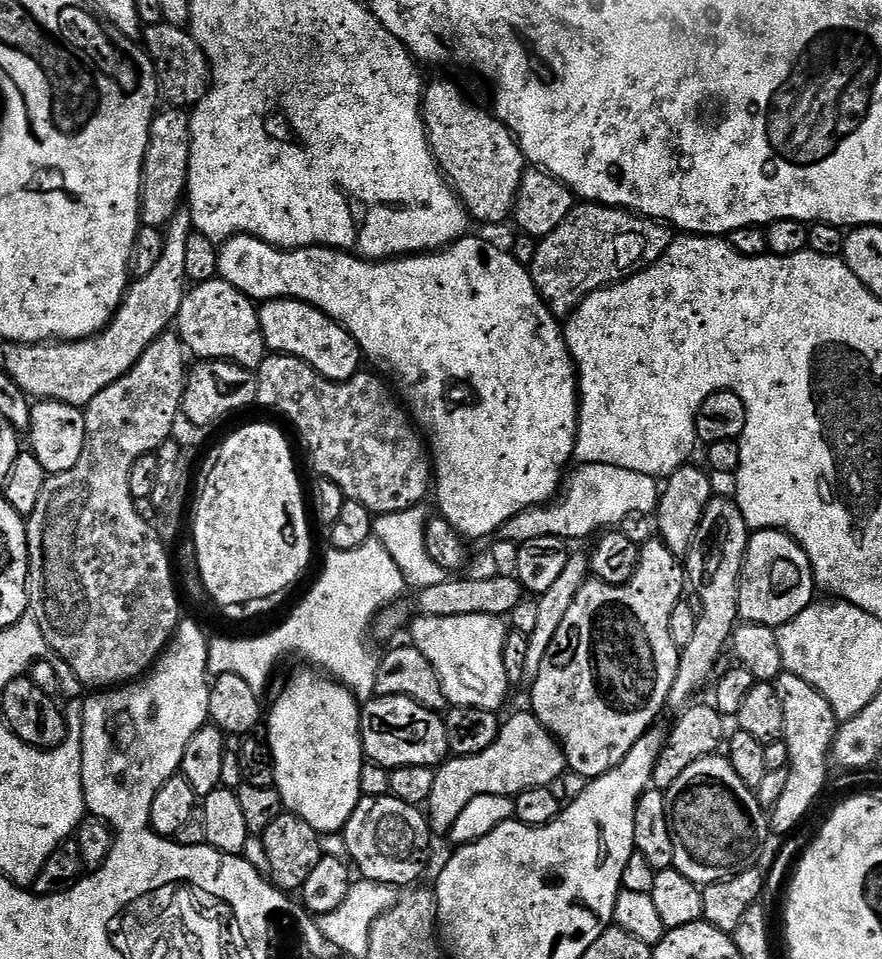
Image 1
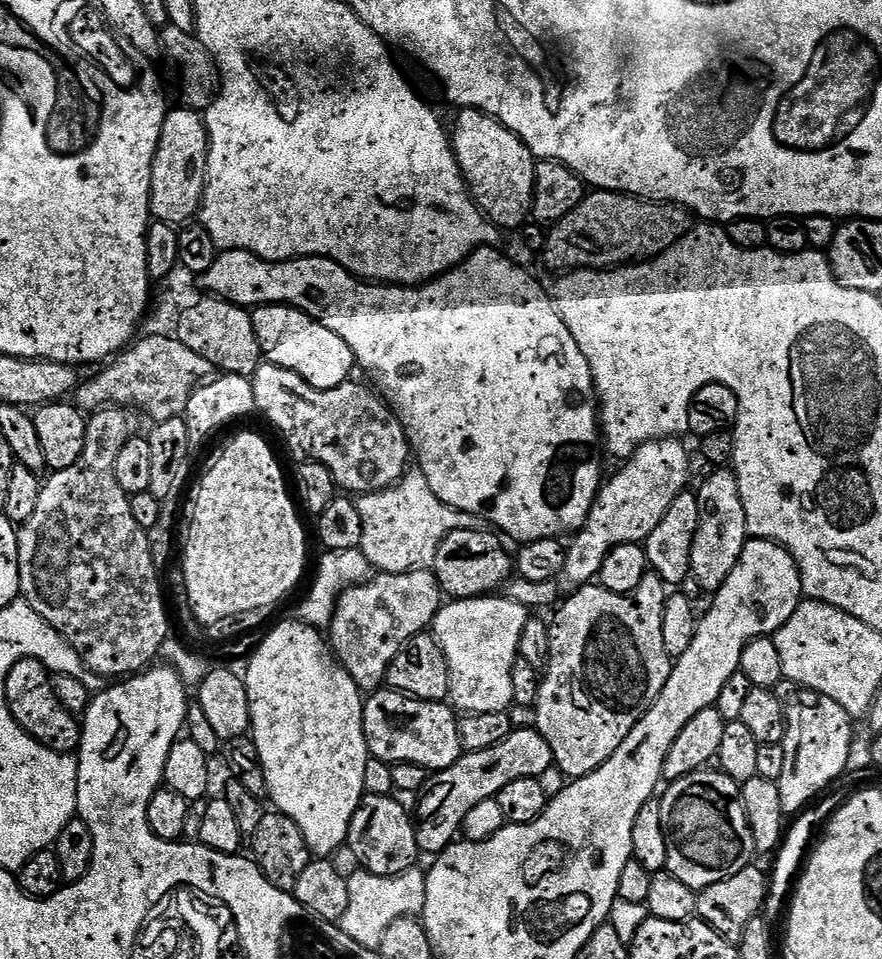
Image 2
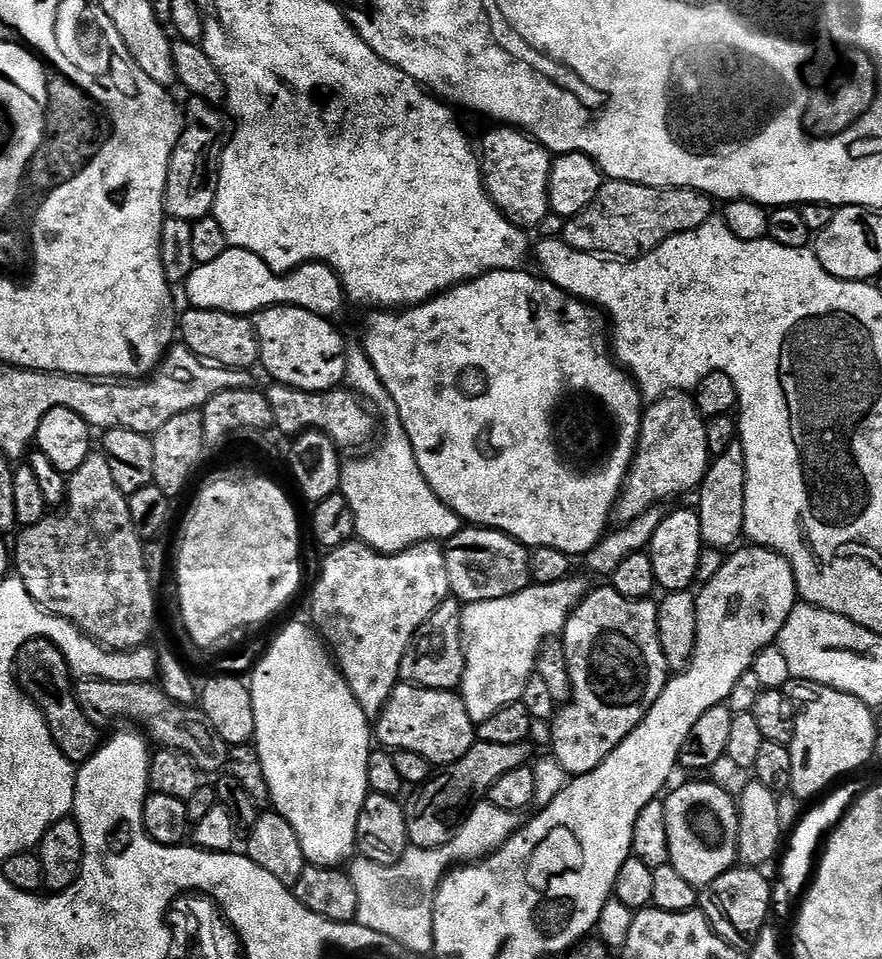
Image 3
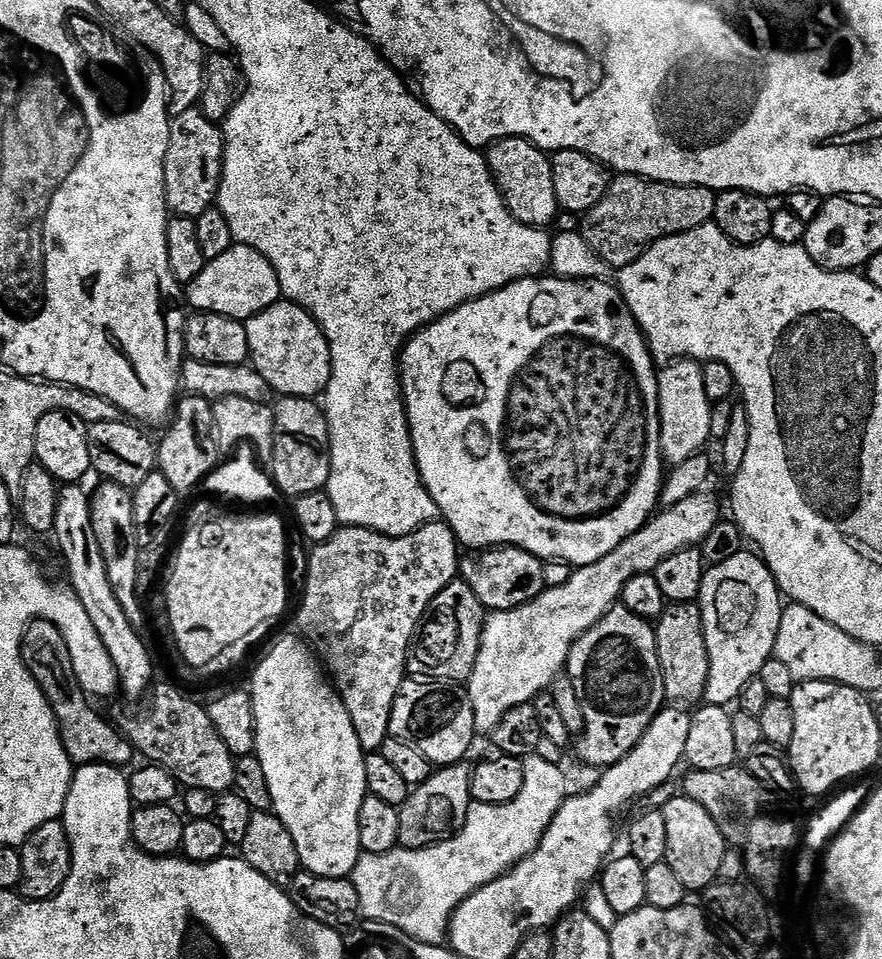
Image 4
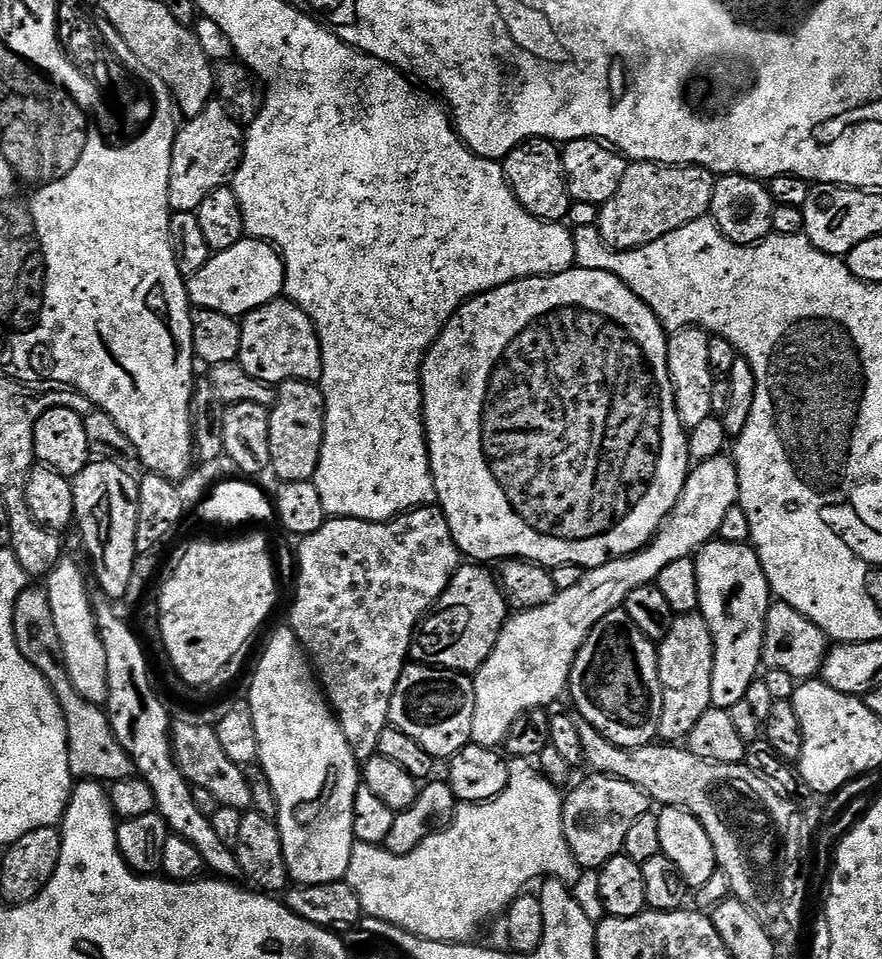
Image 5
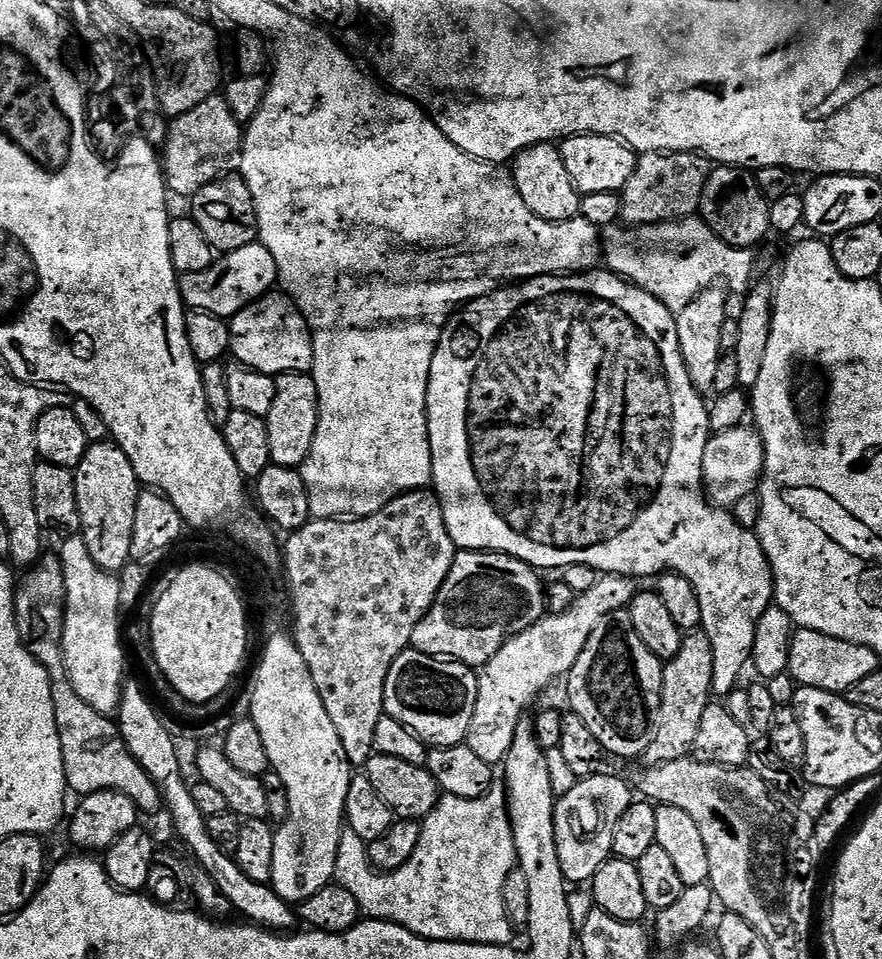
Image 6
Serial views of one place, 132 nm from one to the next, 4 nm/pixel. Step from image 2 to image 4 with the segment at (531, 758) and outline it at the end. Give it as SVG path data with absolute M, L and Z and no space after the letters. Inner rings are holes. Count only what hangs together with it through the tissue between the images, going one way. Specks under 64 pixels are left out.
M468 762L440 766L433 771L425 784L411 789L406 802L400 807L398 834L399 847L429 848L438 842L446 842L462 830L466 814L472 809L472 772L473 765Z

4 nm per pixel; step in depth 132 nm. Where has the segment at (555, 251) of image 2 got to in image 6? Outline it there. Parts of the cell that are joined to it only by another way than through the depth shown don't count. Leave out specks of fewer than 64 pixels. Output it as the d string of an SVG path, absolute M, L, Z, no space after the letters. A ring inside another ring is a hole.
M646 152L636 161L634 174L626 182L620 197L620 220L632 226L663 224L699 213L702 190L710 178L714 164L698 152Z

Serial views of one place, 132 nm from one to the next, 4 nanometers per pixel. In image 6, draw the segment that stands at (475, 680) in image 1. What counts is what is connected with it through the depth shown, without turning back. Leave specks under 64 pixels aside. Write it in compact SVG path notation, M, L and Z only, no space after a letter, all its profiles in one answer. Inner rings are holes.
M741 426L722 430L709 435L708 445L702 458L704 471L704 490L711 501L717 506L732 506L744 500L748 492L755 493L758 481L764 475L764 443L760 433L752 426ZM601 575L590 590L577 595L570 610L557 616L545 615L537 624L530 626L522 634L513 636L500 647L498 654L494 654L494 658L483 665L478 676L481 685L496 684L492 688L496 705L493 708L477 707L470 722L466 743L470 750L474 750L474 754L493 766L499 765L507 757L514 742L516 726L525 715L524 699L528 696L528 688L544 688L555 676L567 677L568 671L583 657L580 655L583 654L592 631L603 620L607 621L613 612L627 609L638 591L636 584L635 579L627 576Z

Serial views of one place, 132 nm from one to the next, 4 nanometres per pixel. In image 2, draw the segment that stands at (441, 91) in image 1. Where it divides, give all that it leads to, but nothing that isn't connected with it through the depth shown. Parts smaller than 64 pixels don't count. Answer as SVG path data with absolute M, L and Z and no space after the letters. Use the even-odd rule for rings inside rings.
M495 115L476 116L472 124L464 124L454 132L454 151L456 160L460 163L460 172L463 173L476 205L482 209L485 216L501 230L515 228L520 230L529 223L532 214L532 199L536 193L536 165L537 157L533 156L524 143L524 140L501 122Z

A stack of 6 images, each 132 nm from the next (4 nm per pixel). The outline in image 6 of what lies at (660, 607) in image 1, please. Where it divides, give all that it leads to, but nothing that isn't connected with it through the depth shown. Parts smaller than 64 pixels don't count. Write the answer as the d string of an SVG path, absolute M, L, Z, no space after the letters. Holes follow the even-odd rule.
M627 611L613 612L610 620L620 625L601 638L592 668L585 662L578 662L568 671L567 707L578 714L582 722L586 722L586 727L594 733L594 738L598 738L609 757L640 758L650 746L655 730L665 665L654 654L650 654L650 650L646 650L646 642L638 638L628 623Z

